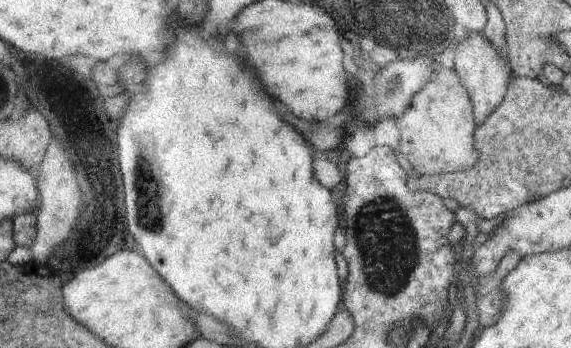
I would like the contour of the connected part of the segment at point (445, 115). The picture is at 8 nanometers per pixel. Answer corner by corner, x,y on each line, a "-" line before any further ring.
443,63
435,68
435,78
429,80
425,88
411,98
411,104
399,118
394,118
401,132
399,150
418,175
467,170
479,160
479,154
473,146
478,126
473,118
473,104
469,100
469,94
461,86
453,68
444,66

